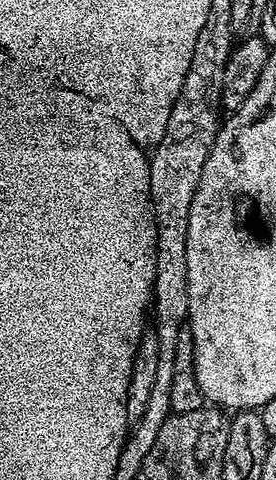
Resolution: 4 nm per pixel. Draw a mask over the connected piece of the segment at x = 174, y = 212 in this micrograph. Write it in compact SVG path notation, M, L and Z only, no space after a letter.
M196 35L196 47L188 54L188 75L181 78L178 98L170 112L168 127L148 157L148 172L159 182L161 203L161 241L154 247L152 309L158 312L158 325L173 331L188 317L186 298L186 232L192 195L200 181L208 151L220 128L220 106L224 67L230 58L235 37Z

